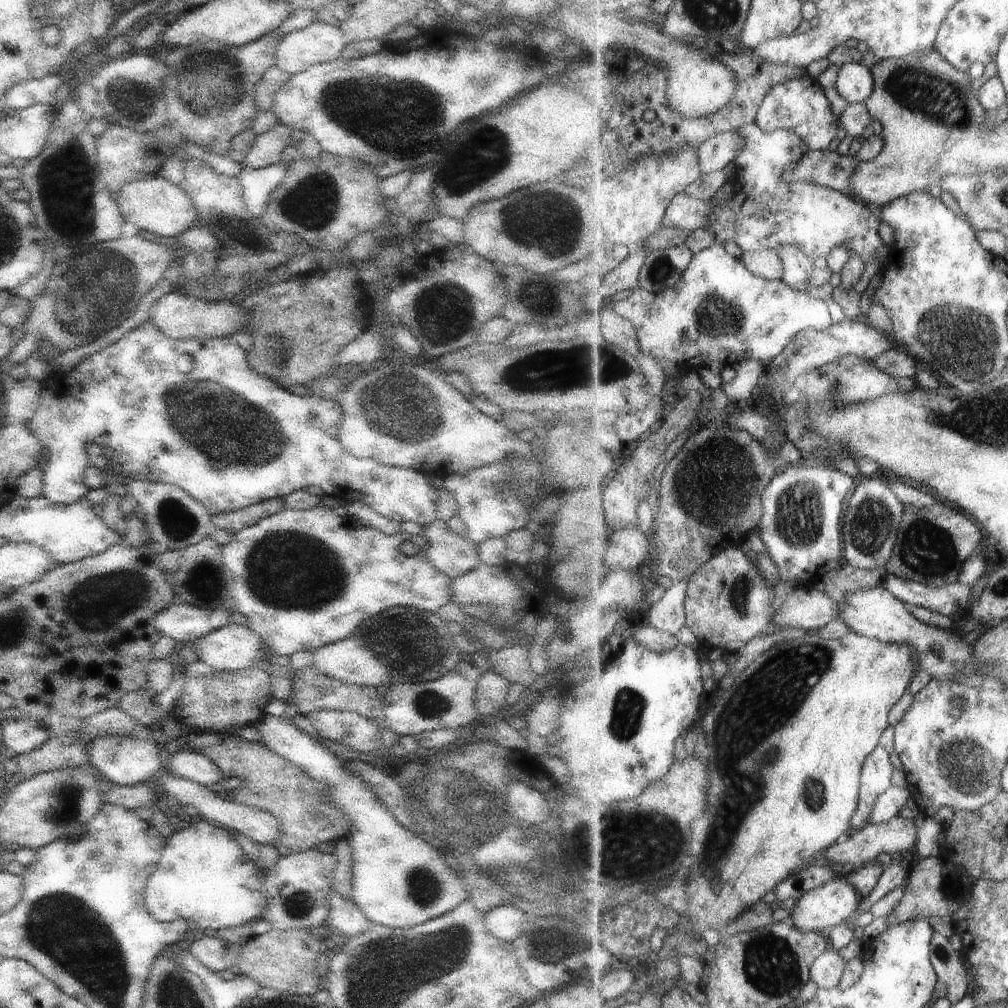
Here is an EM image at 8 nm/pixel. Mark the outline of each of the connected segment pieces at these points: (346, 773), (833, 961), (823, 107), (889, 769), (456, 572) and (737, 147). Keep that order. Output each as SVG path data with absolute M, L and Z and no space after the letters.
M266 713L255 727L262 737L262 742L266 743L272 752L302 767L312 778L326 783L331 799L343 808L349 821L355 826L354 833L346 838L353 850L353 901L370 921L395 929L410 928L452 912L468 898L465 885L456 876L456 872L448 868L444 858L430 844L426 844L422 837L404 828L379 801L370 785L360 780L358 775L351 773L344 762L329 752L319 738L315 739L300 731L292 723L290 716L276 718Z
M829 948L814 961L811 968L812 980L827 989L840 987L846 969L847 960L840 951Z
M808 74L787 80L777 87L774 87L770 94L765 98L765 102L759 110L756 124L767 133L773 133L780 129L792 129L803 138L803 141L811 148L812 151L825 151L830 148L830 144L838 138L840 132L840 120L833 111L830 98L828 98L825 88L818 78Z
M884 746L878 747L866 761L861 786L861 800L856 816L853 818L853 828L845 832L840 840L847 841L854 832L870 824L870 817L878 799L889 788L892 788L896 766L890 760L890 752Z
M437 518L423 528L422 536L427 540L426 554L431 563L452 580L481 563L477 544L453 531L446 521Z
M731 130L713 136L699 148L702 170L706 174L726 168L741 155L746 146L746 139L738 132Z

